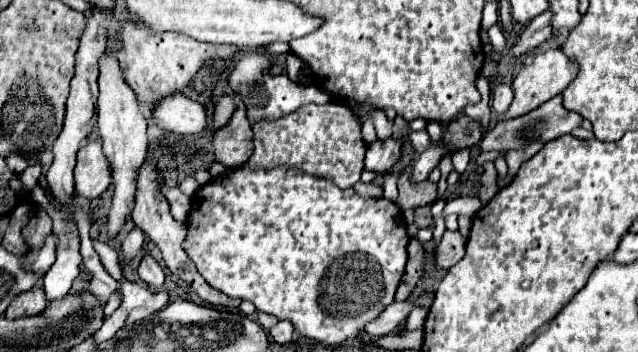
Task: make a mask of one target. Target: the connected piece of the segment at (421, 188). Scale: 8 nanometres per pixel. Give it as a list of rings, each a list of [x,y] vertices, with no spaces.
[[[402,174],[398,180],[398,198],[396,204],[400,208],[416,208],[422,204],[430,204],[436,198],[436,184],[421,182],[410,184],[408,174]]]

